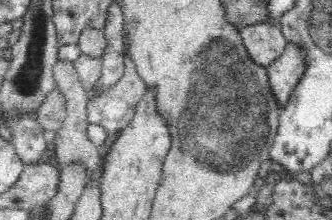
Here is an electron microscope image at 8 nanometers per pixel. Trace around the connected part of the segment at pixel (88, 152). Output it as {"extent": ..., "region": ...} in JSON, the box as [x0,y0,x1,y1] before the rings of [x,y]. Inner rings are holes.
{"extent":[51,61,102,188],"region":[[[57,61],[54,75],[55,86],[63,91],[63,95],[67,99],[67,119],[59,129],[55,130],[55,136],[52,140],[51,154],[55,158],[55,168],[60,170],[63,166],[80,166],[84,172],[84,188],[87,188],[87,183],[98,180],[102,160],[102,155],[98,153],[98,146],[95,146],[87,135],[87,127],[90,125],[87,116],[88,92],[74,71],[72,62]]]}

